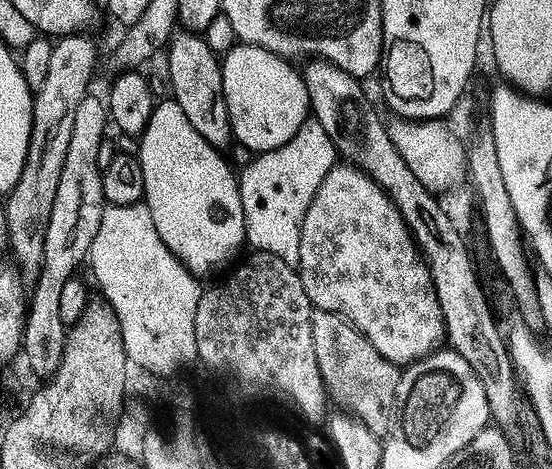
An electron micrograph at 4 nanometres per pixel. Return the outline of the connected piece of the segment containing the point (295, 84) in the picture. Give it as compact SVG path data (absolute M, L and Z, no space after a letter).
M236 44L233 49L222 55L223 95L229 108L231 121L231 137L240 142L250 152L262 152L281 148L301 128L301 124L309 116L309 92L303 83L302 73L294 70L292 63L282 54L275 54L260 46Z

